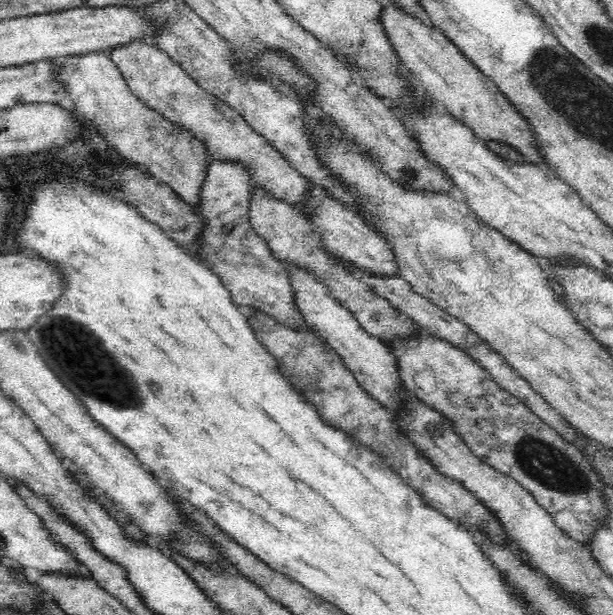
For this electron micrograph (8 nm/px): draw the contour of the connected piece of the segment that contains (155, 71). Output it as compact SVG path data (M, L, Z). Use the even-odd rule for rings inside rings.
M134 38L128 44L112 46L107 54L126 79L130 91L152 110L204 143L210 158L240 162L248 170L252 182L269 190L277 200L294 205L294 208L304 201L308 181L268 143L267 138L254 131L236 109L205 91L169 58L167 52L159 50L147 39Z

